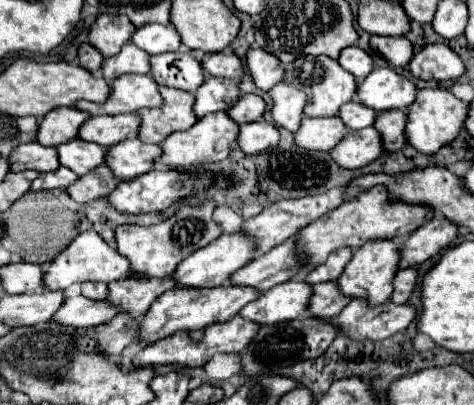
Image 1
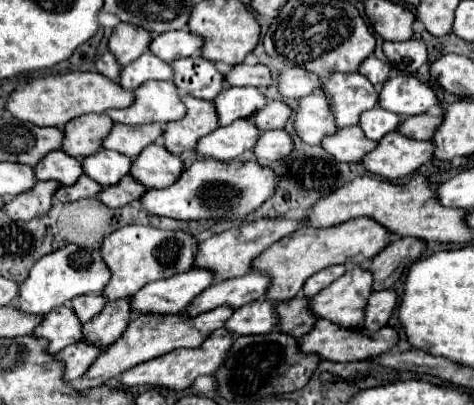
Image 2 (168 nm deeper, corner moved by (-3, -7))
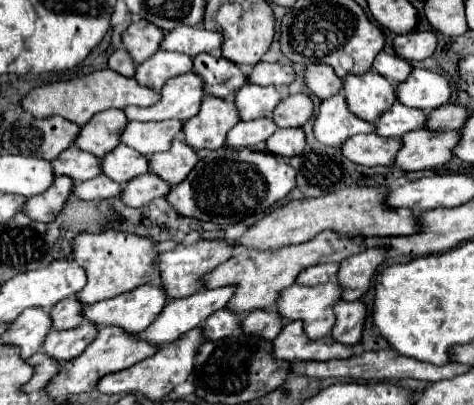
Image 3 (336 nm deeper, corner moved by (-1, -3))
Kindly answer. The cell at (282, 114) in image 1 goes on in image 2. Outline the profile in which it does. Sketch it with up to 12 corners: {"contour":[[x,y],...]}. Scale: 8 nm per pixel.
{"contour":[[327,97],[297,99],[295,131],[319,145],[337,131]]}

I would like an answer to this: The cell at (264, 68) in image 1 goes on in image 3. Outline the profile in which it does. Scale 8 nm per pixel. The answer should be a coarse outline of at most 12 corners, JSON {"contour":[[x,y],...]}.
{"contour":[[307,65],[305,83],[327,99],[337,95],[343,79],[329,65]]}

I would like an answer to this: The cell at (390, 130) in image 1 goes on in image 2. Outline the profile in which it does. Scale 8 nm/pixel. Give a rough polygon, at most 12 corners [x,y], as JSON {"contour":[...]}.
{"contour":[[413,115],[399,125],[401,135],[427,141],[441,115]]}

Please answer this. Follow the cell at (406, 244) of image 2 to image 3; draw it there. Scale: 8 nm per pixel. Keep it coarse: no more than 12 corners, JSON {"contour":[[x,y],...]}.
{"contour":[[365,249],[339,263],[343,301],[361,299],[387,249]]}

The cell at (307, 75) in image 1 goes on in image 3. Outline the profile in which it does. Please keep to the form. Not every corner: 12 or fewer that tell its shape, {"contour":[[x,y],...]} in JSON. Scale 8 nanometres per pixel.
{"contour":[[375,71],[347,75],[349,109],[377,121],[397,101],[397,85]]}

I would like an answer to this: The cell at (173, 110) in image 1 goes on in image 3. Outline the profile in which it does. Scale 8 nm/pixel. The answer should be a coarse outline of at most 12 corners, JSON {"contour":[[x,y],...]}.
{"contour":[[205,95],[185,141],[219,149],[241,117],[231,99]]}

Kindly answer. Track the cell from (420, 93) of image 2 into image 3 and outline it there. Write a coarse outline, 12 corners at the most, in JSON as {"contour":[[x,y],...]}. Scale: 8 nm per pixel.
{"contour":[[413,69],[399,83],[397,99],[433,111],[451,97],[449,81],[427,69]]}

